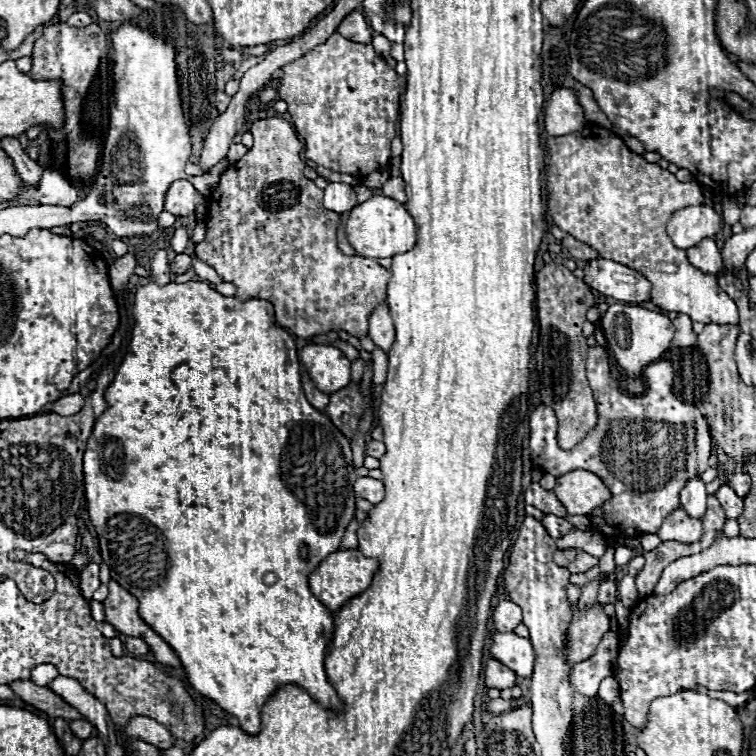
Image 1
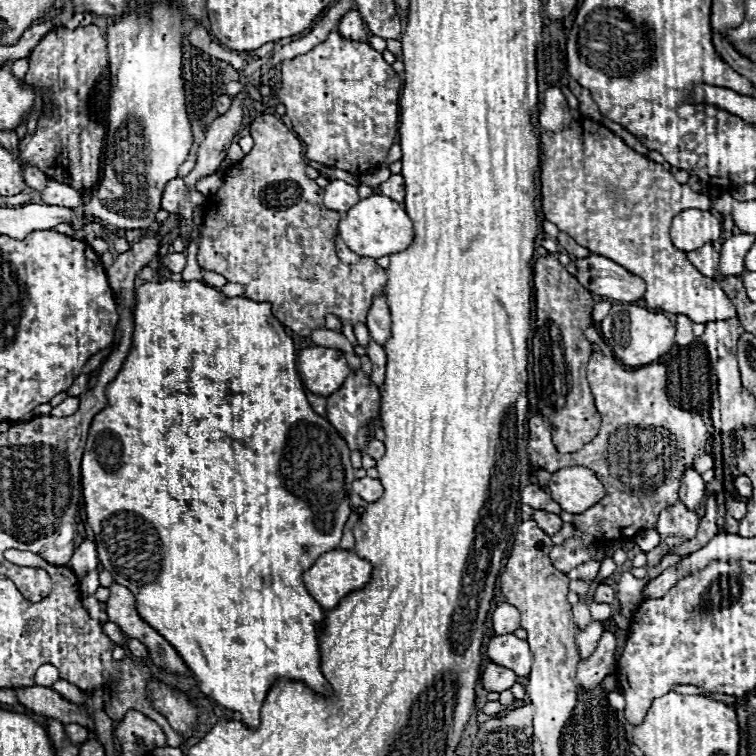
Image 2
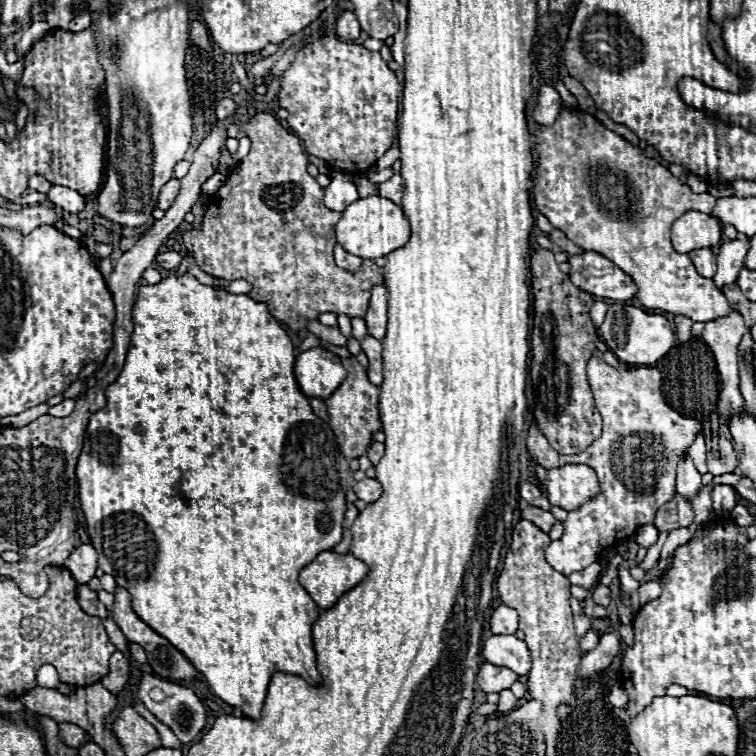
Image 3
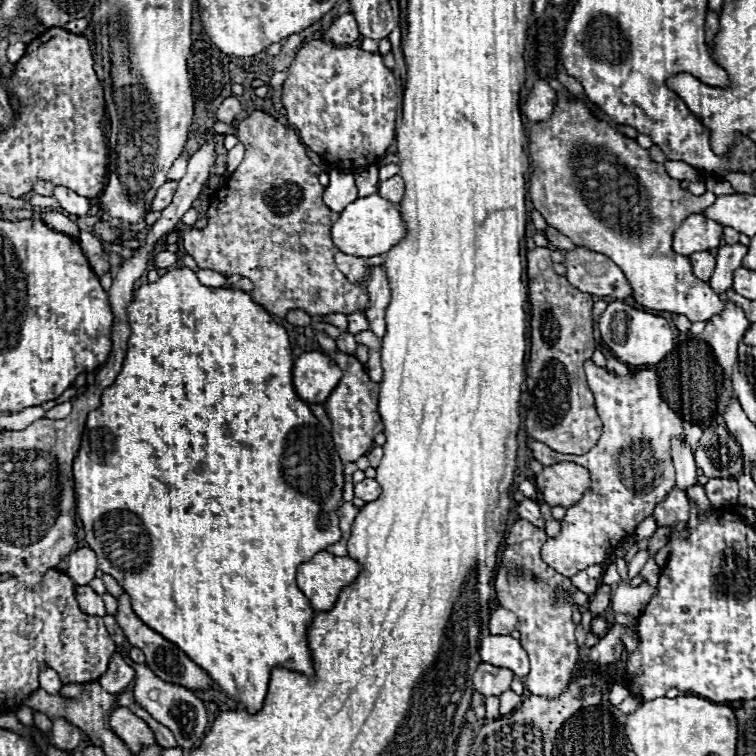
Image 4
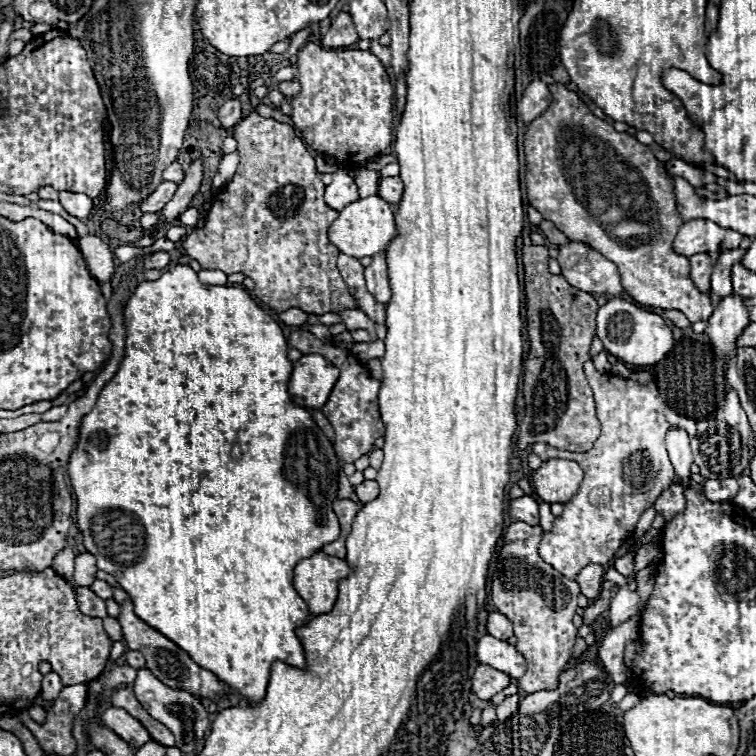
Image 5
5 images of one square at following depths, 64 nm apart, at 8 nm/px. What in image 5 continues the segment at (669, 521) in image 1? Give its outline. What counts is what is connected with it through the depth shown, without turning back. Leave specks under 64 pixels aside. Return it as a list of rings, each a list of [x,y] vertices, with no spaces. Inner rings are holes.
[[[672,484],[654,504],[656,512],[662,514],[666,520],[682,514],[686,510],[686,500],[684,500],[684,488],[680,484]]]

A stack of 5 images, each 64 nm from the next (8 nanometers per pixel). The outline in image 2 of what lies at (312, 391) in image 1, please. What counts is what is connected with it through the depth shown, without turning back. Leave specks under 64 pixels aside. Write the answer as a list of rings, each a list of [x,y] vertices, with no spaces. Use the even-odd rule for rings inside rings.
[[[306,390],[306,396],[308,396],[310,406],[314,408],[314,412],[320,414],[320,416],[324,416],[326,414],[326,398],[324,396],[318,396],[318,394],[310,392],[310,390]]]

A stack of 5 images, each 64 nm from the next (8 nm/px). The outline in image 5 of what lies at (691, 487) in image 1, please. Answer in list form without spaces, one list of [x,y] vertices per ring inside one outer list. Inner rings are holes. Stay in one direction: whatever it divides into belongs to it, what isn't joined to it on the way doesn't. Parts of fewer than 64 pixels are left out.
[[[674,428],[668,432],[666,436],[666,446],[668,446],[668,454],[672,460],[672,466],[676,470],[676,478],[678,482],[690,480],[692,476],[692,452],[690,452],[690,438],[682,428]]]

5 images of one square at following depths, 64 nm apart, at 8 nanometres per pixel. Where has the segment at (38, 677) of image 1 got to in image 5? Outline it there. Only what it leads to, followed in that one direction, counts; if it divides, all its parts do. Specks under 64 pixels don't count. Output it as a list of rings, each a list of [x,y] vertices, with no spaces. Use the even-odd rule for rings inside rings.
[[[50,672],[50,674],[44,674],[44,680],[42,680],[42,696],[46,700],[56,700],[60,690],[64,688],[60,676],[56,672]]]

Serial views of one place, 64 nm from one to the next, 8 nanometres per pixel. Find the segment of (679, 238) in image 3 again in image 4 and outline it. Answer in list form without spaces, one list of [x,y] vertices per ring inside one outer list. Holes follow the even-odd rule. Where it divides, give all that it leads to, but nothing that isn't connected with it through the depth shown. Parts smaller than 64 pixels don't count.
[[[690,214],[674,234],[674,250],[678,254],[690,256],[692,252],[718,248],[720,240],[722,226],[716,220],[710,220],[702,214]]]

